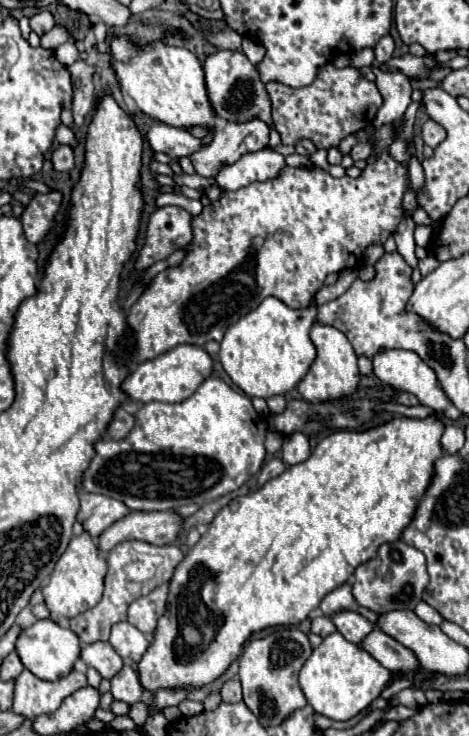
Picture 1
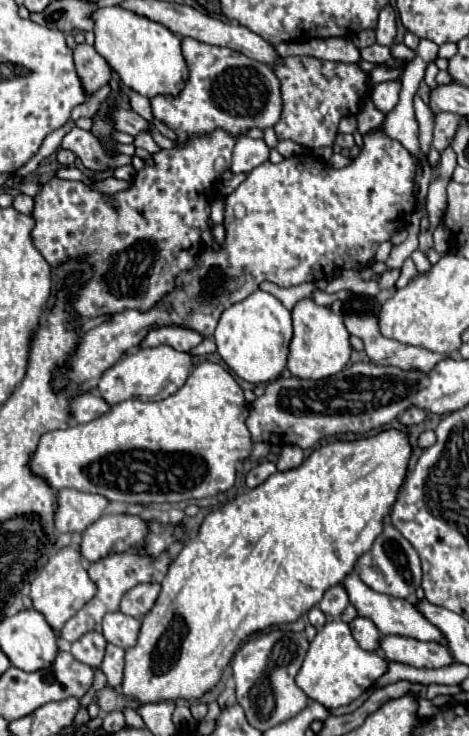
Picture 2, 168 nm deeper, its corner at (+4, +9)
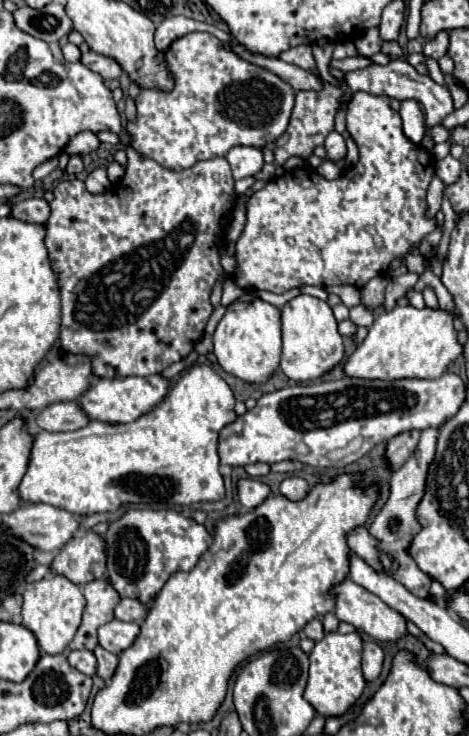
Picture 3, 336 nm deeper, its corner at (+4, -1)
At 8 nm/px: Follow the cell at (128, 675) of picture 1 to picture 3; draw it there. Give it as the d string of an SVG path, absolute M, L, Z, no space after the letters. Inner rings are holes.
M100 646L94 650L94 654L98 658L98 676L104 678L106 682L110 682L110 678L114 676L114 672L118 668L118 656Z

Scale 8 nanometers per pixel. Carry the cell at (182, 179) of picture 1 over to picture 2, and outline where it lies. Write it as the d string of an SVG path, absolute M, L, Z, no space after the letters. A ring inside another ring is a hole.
M72 128L62 140L62 148L72 150L92 172L106 172L110 168L131 164L130 156L110 154L92 132L82 128Z

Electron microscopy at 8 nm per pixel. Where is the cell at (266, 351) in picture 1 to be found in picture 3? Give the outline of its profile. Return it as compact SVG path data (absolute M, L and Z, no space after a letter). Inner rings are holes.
M260 298L250 304L234 302L228 306L224 318L220 320L214 332L214 356L224 372L252 384L264 384L280 368L280 352L282 352L282 322L280 310L276 306Z

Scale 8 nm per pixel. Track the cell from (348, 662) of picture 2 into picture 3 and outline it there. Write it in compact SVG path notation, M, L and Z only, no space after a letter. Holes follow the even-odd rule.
M328 632L320 642L316 642L314 650L310 652L310 676L304 690L304 698L314 706L318 714L340 716L358 702L366 686L360 668L360 652L362 638L356 632L354 634Z

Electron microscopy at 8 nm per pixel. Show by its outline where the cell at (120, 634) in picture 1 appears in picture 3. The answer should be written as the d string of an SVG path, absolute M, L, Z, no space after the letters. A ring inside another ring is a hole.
M112 620L112 622L108 622L108 624L98 628L98 642L108 652L120 654L122 650L132 646L132 642L136 640L138 632L140 632L140 626L136 622Z

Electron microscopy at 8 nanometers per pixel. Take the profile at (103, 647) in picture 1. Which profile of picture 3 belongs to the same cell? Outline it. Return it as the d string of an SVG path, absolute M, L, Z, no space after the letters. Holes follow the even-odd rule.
M72 650L68 662L70 662L76 670L84 672L86 676L94 676L94 674L96 674L96 664L98 664L98 662L96 662L96 656L94 656L92 650Z

